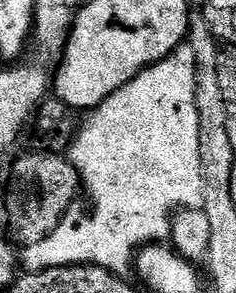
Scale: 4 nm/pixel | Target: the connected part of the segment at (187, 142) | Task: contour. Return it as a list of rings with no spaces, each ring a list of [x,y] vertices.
[[[182,43],[174,53],[169,57],[164,57],[159,63],[148,65],[131,83],[119,87],[101,105],[88,110],[89,117],[80,122],[77,135],[73,138],[73,144],[67,150],[67,156],[70,163],[76,167],[77,174],[81,177],[84,196],[89,196],[89,213],[77,213],[70,211],[65,214],[64,219],[43,239],[43,243],[35,243],[28,246],[23,253],[23,265],[29,273],[40,273],[42,269],[54,269],[55,267],[67,267],[68,265],[98,265],[104,269],[110,269],[112,273],[118,275],[128,274],[130,272],[131,262],[135,254],[142,247],[154,243],[165,243],[170,240],[173,223],[171,215],[183,209],[200,209],[203,203],[203,179],[199,175],[199,111],[195,107],[195,83],[197,82],[197,64],[195,63],[195,51],[187,43]]]

